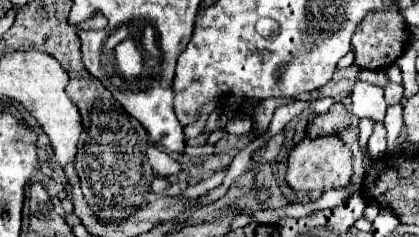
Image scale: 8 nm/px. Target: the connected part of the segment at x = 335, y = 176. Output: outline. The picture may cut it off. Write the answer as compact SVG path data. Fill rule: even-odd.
M305 137L289 153L287 165L289 167L287 167L285 181L295 191L307 193L307 191L341 189L347 187L351 179L351 151L345 147L345 143L339 137L317 137L317 139Z

